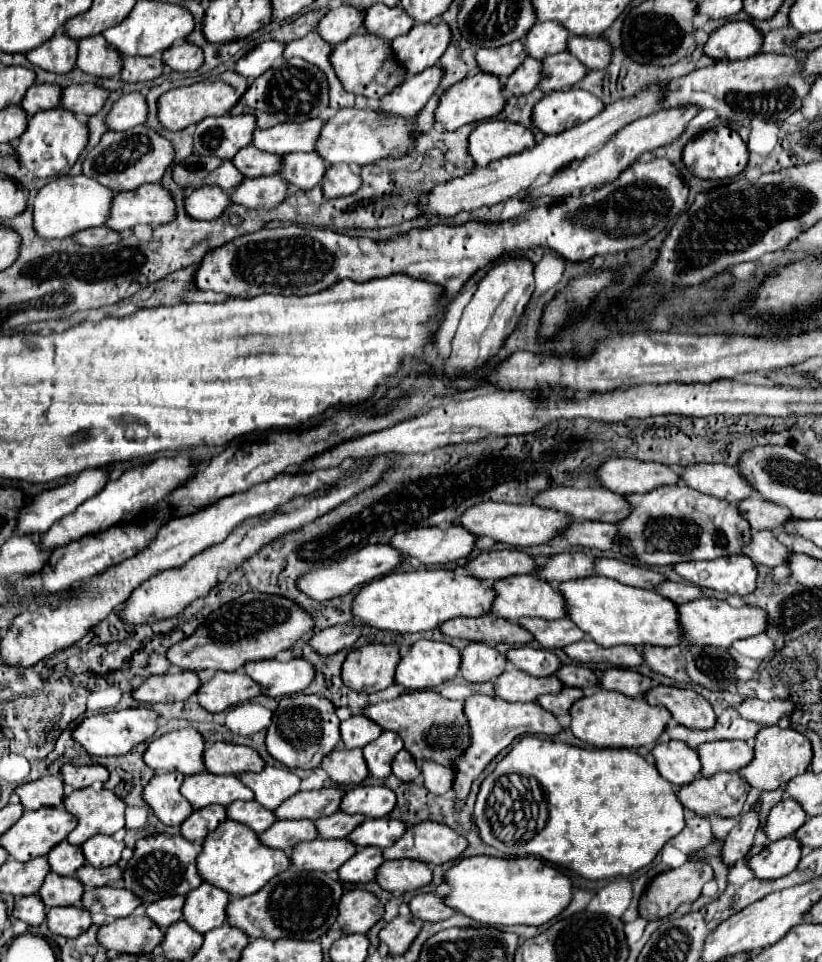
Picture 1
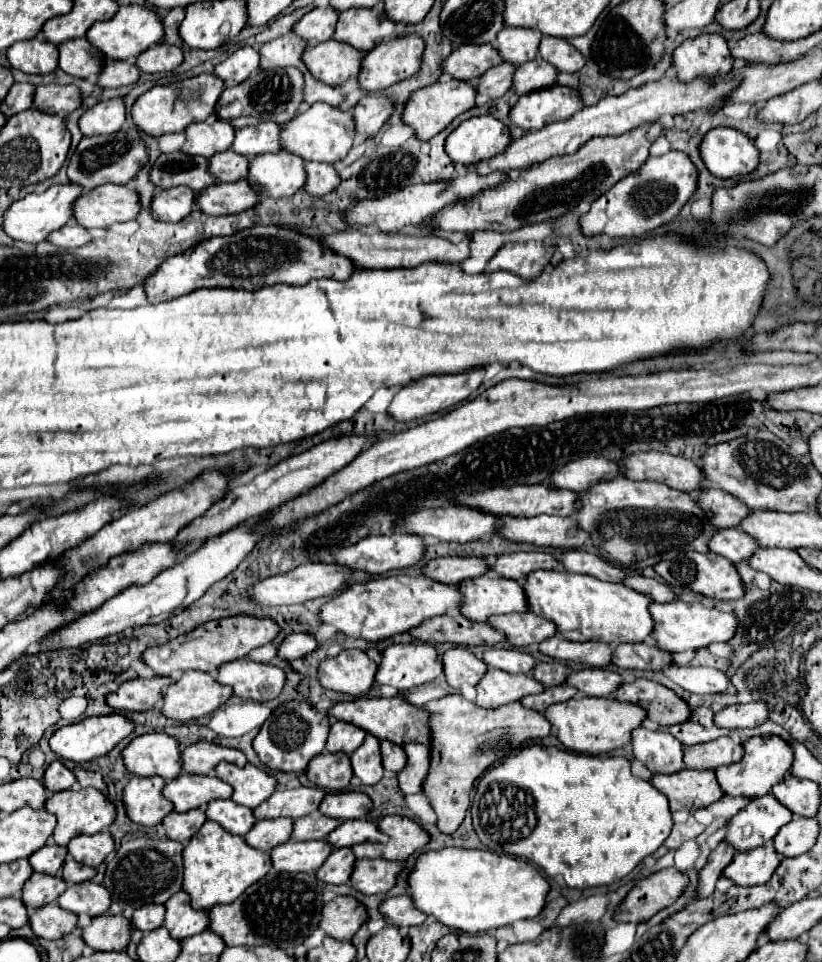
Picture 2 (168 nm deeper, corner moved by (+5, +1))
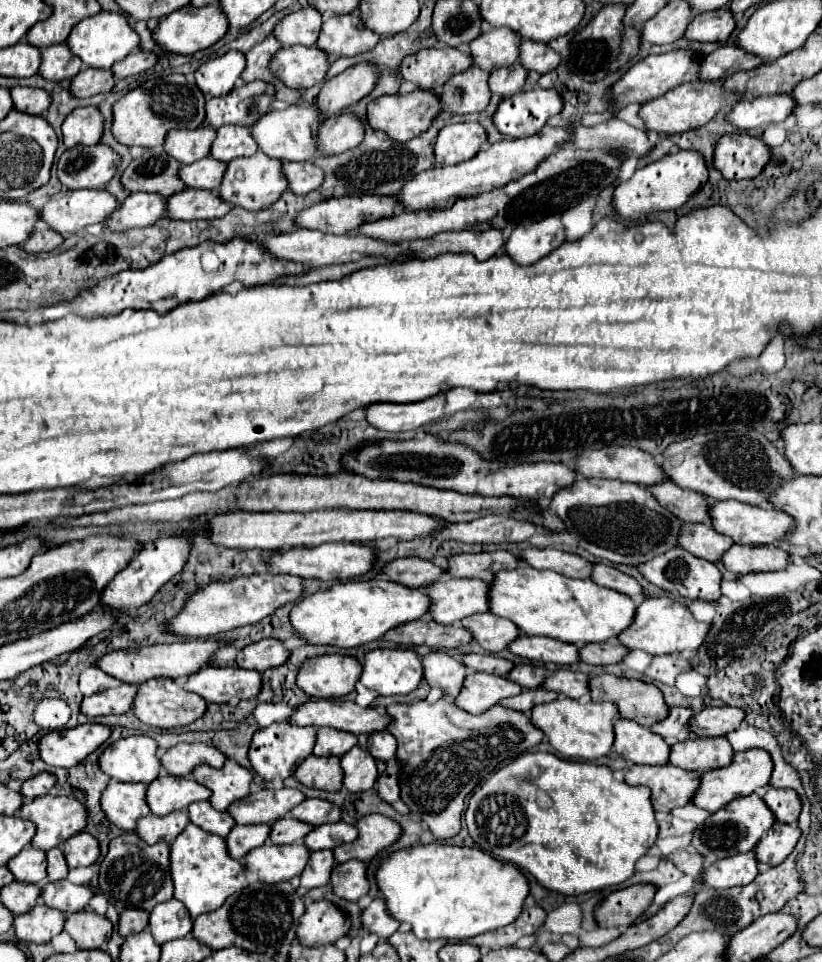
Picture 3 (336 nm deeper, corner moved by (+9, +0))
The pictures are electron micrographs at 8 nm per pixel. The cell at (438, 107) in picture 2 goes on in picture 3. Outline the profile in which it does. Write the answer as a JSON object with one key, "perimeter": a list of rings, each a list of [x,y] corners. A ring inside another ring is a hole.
{"perimeter":[[[410,91],[404,95],[382,95],[366,105],[366,121],[374,131],[386,133],[394,141],[410,141],[412,137],[426,131],[432,119],[440,113],[440,99],[430,91]]]}

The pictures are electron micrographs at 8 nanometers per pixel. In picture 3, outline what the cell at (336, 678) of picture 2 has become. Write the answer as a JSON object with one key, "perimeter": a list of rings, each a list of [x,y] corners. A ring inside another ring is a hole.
{"perimeter":[[[320,655],[302,663],[296,685],[310,697],[338,699],[354,691],[362,665],[348,655]]]}

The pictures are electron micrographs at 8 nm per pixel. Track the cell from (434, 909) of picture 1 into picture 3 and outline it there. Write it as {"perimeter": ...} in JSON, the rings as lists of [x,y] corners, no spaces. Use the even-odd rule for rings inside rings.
{"perimeter":[[[376,897],[376,899],[370,903],[370,907],[366,907],[366,909],[362,911],[362,929],[378,935],[380,941],[386,941],[386,939],[398,929],[398,925],[400,925],[400,923],[396,923],[396,921],[388,915],[388,911],[386,911],[386,907],[384,907],[384,899],[380,899],[380,897]]]}

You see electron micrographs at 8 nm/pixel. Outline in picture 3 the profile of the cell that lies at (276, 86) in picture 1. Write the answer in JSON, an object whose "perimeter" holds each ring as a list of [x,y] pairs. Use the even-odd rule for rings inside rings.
{"perimeter":[[[252,81],[234,87],[232,93],[226,93],[224,97],[206,99],[204,125],[212,129],[230,123],[252,127],[262,113],[270,111],[272,101],[274,101],[274,87],[264,81]]]}

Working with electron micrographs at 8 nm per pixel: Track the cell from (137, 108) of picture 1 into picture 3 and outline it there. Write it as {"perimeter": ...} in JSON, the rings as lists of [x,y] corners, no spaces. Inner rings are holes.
{"perimeter":[[[80,107],[66,115],[62,123],[66,149],[76,145],[96,145],[102,137],[102,115],[96,107]]]}

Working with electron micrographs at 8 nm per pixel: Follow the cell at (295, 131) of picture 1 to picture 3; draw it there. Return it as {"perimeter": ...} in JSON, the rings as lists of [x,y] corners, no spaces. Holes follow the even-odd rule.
{"perimeter":[[[226,125],[218,129],[216,141],[212,143],[210,155],[218,161],[232,161],[236,157],[252,157],[258,151],[256,141],[250,135],[248,127],[238,125]]]}

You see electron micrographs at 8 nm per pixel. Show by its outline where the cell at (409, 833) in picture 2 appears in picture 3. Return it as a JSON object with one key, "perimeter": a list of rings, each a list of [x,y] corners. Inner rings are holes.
{"perimeter":[[[364,815],[356,821],[358,827],[358,839],[348,845],[338,845],[334,849],[334,859],[338,863],[358,859],[358,861],[370,861],[362,857],[374,857],[378,851],[390,847],[400,837],[400,825],[396,825],[392,819],[384,815]]]}

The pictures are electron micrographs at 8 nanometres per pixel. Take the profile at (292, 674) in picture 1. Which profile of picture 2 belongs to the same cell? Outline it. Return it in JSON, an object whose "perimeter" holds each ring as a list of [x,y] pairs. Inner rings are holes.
{"perimeter":[[[248,658],[226,662],[220,666],[216,680],[234,688],[234,694],[244,700],[266,702],[274,700],[284,688],[284,670],[272,664],[260,664]]]}

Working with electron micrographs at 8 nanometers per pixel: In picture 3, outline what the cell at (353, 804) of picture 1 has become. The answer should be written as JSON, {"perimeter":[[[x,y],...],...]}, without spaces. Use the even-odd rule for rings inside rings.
{"perimeter":[[[304,799],[300,805],[296,805],[296,809],[292,809],[290,815],[296,817],[298,821],[308,823],[308,825],[322,825],[322,823],[336,823],[336,821],[340,821],[342,811],[340,811],[340,807],[336,807],[330,801]]]}

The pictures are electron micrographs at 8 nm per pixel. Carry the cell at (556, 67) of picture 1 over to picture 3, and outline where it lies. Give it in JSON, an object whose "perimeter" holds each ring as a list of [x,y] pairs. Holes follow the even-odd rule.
{"perimeter":[[[512,63],[508,67],[500,67],[500,69],[494,69],[490,73],[490,79],[488,79],[488,87],[492,93],[500,95],[500,97],[508,97],[512,93],[518,93],[522,91],[522,85],[526,81],[526,69],[520,65],[520,63]]]}

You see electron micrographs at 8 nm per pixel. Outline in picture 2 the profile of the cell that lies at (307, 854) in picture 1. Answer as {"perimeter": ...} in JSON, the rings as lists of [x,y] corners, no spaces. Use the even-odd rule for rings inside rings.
{"perimeter":[[[326,840],[286,842],[276,846],[270,858],[278,872],[316,872],[332,850],[334,846],[326,844]]]}

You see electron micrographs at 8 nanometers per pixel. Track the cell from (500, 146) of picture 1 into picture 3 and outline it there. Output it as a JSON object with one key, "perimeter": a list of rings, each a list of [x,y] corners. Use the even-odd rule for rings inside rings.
{"perimeter":[[[456,123],[440,129],[434,145],[436,165],[456,165],[472,159],[480,151],[480,143],[486,141],[486,133],[478,123]]]}

